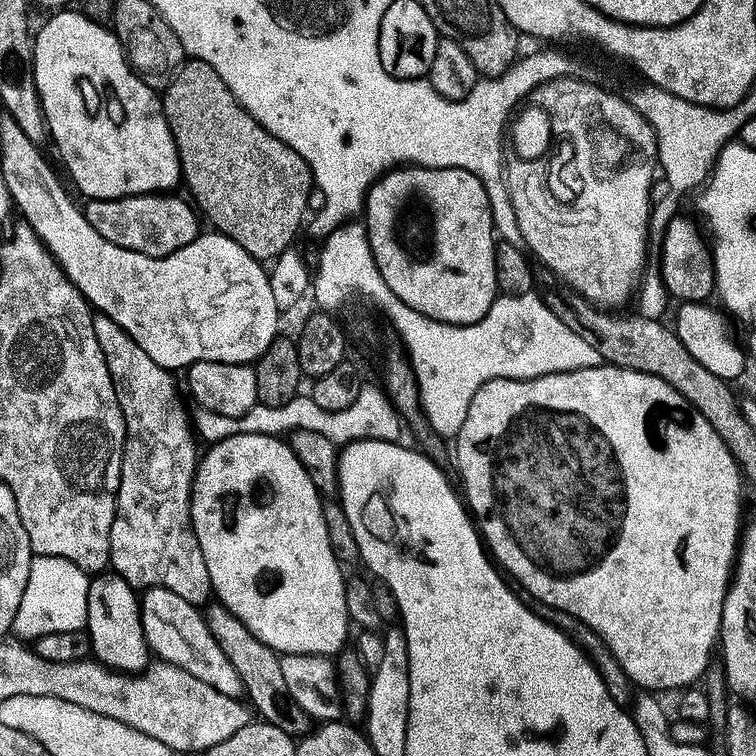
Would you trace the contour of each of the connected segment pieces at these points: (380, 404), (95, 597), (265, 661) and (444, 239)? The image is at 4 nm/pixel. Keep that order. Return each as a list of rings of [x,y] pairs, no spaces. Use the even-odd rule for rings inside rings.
[[[363,385],[360,389],[358,401],[349,410],[328,411],[314,402],[311,395],[299,394],[290,404],[282,407],[268,407],[256,404],[250,414],[242,418],[226,418],[222,414],[214,414],[214,410],[197,407],[194,412],[194,428],[201,441],[211,446],[222,442],[226,438],[235,436],[274,436],[285,437],[296,430],[310,431],[326,436],[334,445],[347,446],[355,442],[365,443],[399,443],[403,437],[404,424],[399,412],[388,399],[387,393],[381,387]]]
[[[100,574],[92,580],[86,631],[92,638],[92,656],[105,668],[125,674],[140,674],[149,667],[150,649],[140,617],[141,603],[137,589],[128,585],[121,576]]]
[[[221,604],[211,605],[207,609],[206,619],[226,658],[229,658],[230,664],[238,671],[241,687],[246,694],[248,692],[251,707],[258,713],[259,719],[263,723],[281,728],[287,736],[293,738],[303,738],[312,732],[314,728],[312,717],[288,696],[286,682],[282,678],[281,653],[266,646],[266,642],[254,638],[249,628]]]
[[[400,166],[383,175],[368,192],[366,227],[379,279],[401,304],[443,324],[477,324],[496,305],[496,246],[487,190],[466,170]]]

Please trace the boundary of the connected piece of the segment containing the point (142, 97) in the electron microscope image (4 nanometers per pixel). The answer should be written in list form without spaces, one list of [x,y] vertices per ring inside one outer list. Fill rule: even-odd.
[[[60,10],[56,16],[44,29],[37,31],[34,36],[34,51],[31,53],[32,60],[31,75],[36,81],[36,89],[40,95],[40,104],[44,107],[44,117],[48,120],[48,131],[51,143],[56,143],[60,147],[60,156],[64,159],[64,164],[68,167],[68,172],[72,175],[72,180],[76,183],[76,188],[82,195],[88,196],[89,201],[93,200],[124,200],[127,196],[155,196],[157,194],[168,194],[176,187],[181,187],[182,173],[180,170],[180,155],[178,146],[174,142],[174,134],[164,117],[164,105],[157,89],[146,86],[139,76],[132,71],[131,64],[124,54],[124,48],[120,44],[115,31],[109,30],[103,24],[95,24],[93,20],[87,20],[83,12],[79,10]]]

